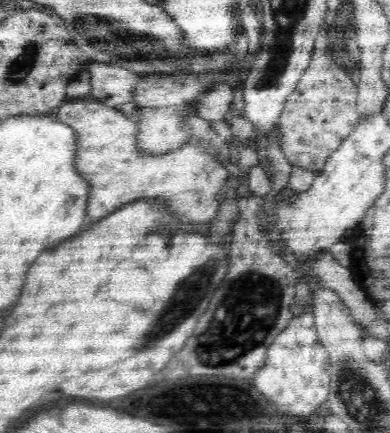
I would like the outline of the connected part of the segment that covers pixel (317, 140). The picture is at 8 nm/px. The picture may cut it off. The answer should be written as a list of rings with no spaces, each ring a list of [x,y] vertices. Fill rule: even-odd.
[[[326,18],[315,42],[310,66],[297,82],[296,90],[287,98],[277,122],[281,150],[288,163],[314,173],[323,169],[329,156],[356,128],[359,120],[355,77],[334,59],[333,51],[329,47],[331,39],[323,34],[328,32],[325,22]]]

